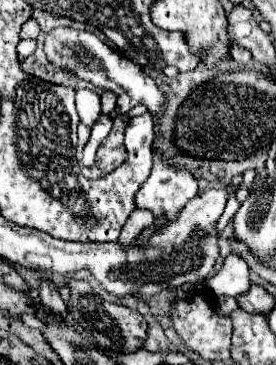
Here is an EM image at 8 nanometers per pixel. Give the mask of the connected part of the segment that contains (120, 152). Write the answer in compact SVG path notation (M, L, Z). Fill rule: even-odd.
M117 114L113 118L113 128L109 132L109 136L101 142L99 150L97 150L97 158L93 166L85 166L81 172L85 178L97 180L103 178L107 174L111 174L115 168L119 168L125 158L127 158L127 150L123 144L123 134L125 134L125 126L129 124L129 116L127 114Z

